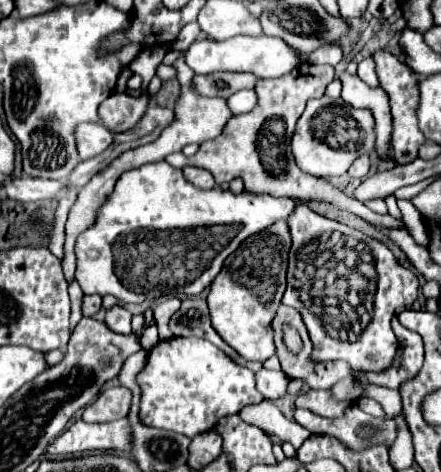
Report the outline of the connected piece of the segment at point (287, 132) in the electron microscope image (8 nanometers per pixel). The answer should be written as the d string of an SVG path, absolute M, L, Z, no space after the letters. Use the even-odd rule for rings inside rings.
M301 64L295 70L291 70L291 74L271 79L260 79L255 84L255 94L257 94L257 106L247 112L247 114L239 114L233 116L223 134L219 134L219 138L213 138L209 142L203 142L199 152L191 158L185 158L182 152L170 154L165 161L175 168L181 169L183 166L199 166L209 170L217 184L221 182L231 182L233 178L243 178L245 182L245 190L255 192L255 194L271 194L271 196L287 196L287 198L303 198L303 200L327 200L337 204L339 208L345 208L357 216L361 216L363 220L371 222L371 216L375 216L375 212L371 212L367 206L363 206L363 202L359 200L351 200L347 198L343 192L339 192L337 188L333 188L331 184L327 184L321 178L309 176L305 172L301 172L295 162L291 162L291 150L289 150L289 140L293 136L295 130L295 122L299 120L299 116L305 110L305 102L309 98L319 98L325 94L327 84L335 78L335 68L333 66L315 66L315 64ZM263 158L275 158L275 162L279 162L279 166L283 166L283 170L279 170L279 174L271 174L271 170L267 170L267 166L263 166Z

